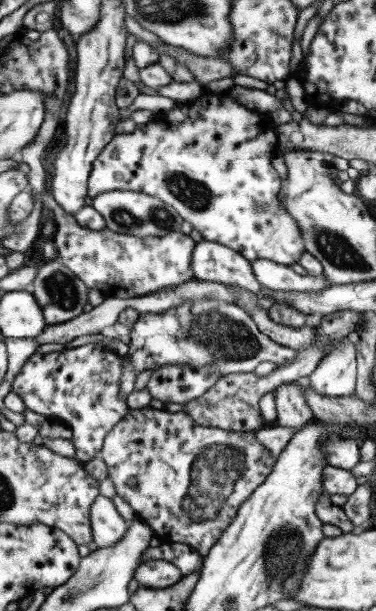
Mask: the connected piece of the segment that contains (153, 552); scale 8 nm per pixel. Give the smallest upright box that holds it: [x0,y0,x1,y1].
[139,543,203,575]

